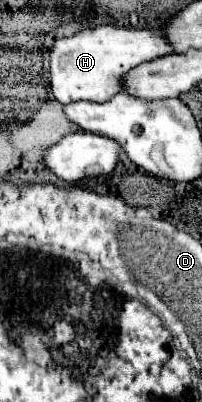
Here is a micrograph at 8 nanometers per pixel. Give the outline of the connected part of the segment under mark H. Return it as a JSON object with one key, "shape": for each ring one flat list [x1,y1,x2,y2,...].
{"shape":[[97,26,81,30,69,38,61,38,51,48,51,94,61,104,75,100,105,102,121,92,121,76,141,62,171,54,171,46,163,38,161,28,125,28,125,26]]}

